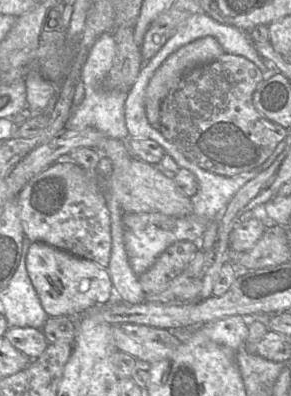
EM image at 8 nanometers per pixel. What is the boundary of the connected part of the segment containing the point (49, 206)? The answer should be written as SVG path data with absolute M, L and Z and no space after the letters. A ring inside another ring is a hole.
M69 159L59 160L35 175L17 195L19 216L25 237L40 241L77 257L108 268L112 251L111 219L104 196L99 191L94 171L87 171Z

